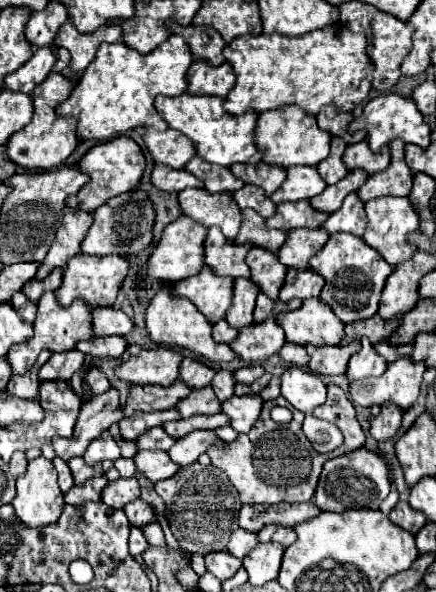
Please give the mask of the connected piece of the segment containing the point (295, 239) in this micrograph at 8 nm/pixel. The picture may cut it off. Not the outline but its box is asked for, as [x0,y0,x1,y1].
[277,228,329,270]

